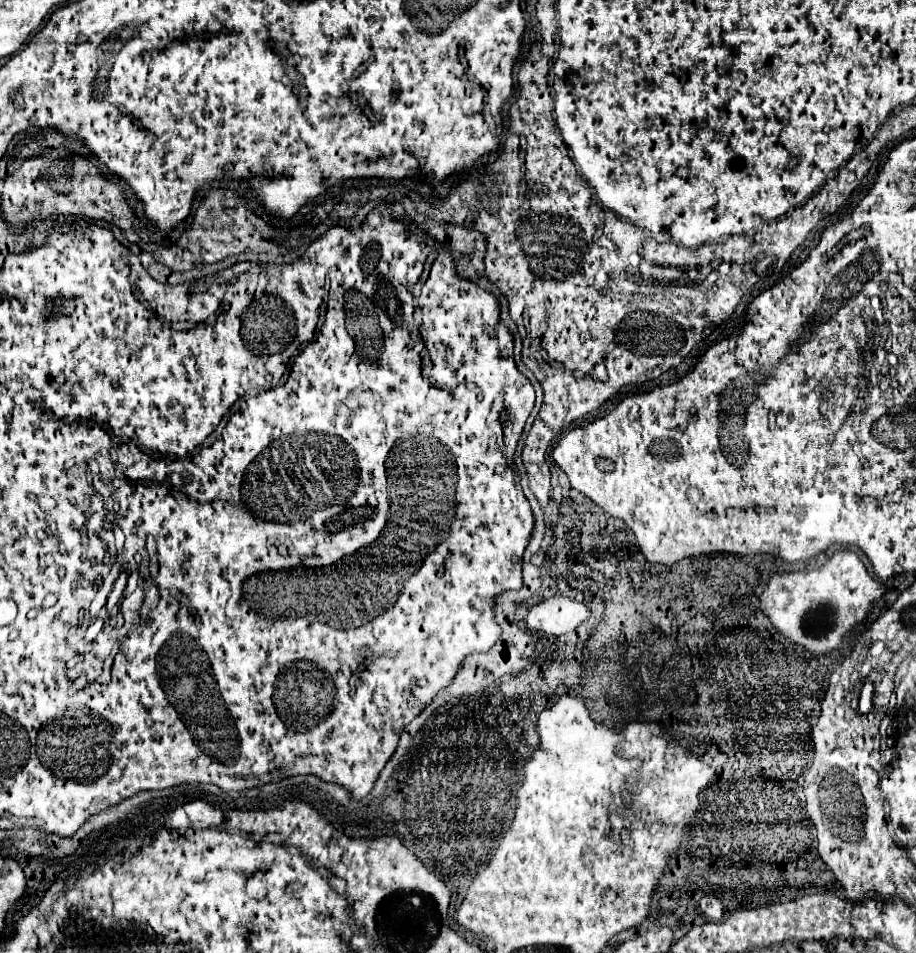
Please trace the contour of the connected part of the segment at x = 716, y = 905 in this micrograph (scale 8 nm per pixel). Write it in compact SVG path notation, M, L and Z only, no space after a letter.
M704 896L704 898L700 900L700 906L702 906L702 914L706 914L710 920L714 920L714 922L722 920L722 916L724 916L724 906L722 906L722 902L720 902L718 898L714 898L714 896Z

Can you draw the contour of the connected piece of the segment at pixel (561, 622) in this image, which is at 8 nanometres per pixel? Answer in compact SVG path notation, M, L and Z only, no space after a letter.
M552 596L530 608L528 628L532 632L562 636L580 626L588 616L590 608L584 602L576 602L568 596Z

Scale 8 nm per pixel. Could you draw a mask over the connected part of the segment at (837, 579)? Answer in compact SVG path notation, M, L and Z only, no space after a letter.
M840 550L840 552L834 552L816 570L808 570L808 572L796 570L796 572L786 572L786 574L772 574L766 590L760 596L758 610L768 616L774 628L788 642L802 646L812 656L822 656L822 654L830 654L832 650L836 650L842 644L842 638L872 612L872 608L876 606L880 598L884 598L884 594L886 594L886 586L868 574L860 556L854 550Z

